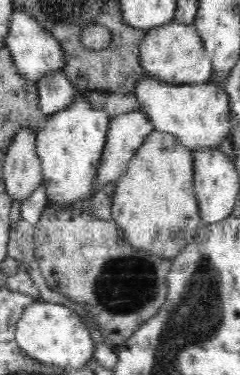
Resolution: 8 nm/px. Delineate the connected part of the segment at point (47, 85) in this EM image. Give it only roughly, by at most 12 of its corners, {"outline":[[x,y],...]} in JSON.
{"outline":[[60,70],[36,82],[47,116],[76,101],[79,93]]}

